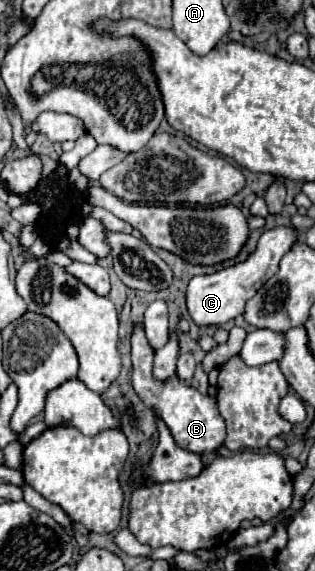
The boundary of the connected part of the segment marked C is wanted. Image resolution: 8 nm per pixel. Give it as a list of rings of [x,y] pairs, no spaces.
[[[274,227],[270,231],[264,231],[258,239],[258,245],[254,253],[248,255],[244,263],[236,263],[230,267],[224,267],[210,275],[196,275],[186,293],[186,305],[190,311],[190,317],[196,325],[224,325],[238,315],[244,313],[244,303],[256,295],[256,291],[278,271],[278,263],[282,255],[286,255],[298,241],[298,231],[292,227]]]

